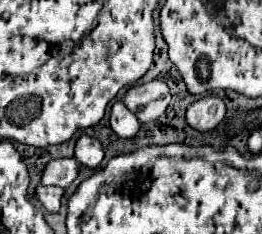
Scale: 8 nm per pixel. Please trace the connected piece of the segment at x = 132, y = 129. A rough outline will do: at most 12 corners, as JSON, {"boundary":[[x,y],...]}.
{"boundary":[[121,100],[113,104],[109,122],[121,138],[139,132],[139,120]]}

